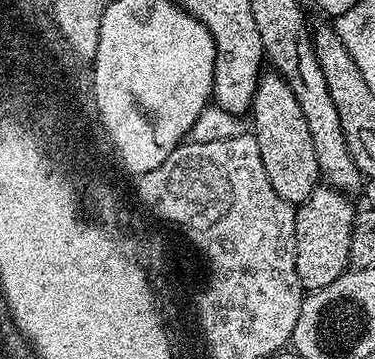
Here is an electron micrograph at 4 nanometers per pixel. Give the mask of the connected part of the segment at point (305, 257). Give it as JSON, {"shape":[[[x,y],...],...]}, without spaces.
{"shape":[[[319,186],[312,194],[297,205],[296,208],[296,274],[300,278],[303,289],[315,292],[324,286],[332,286],[336,278],[340,278],[350,268],[350,247],[352,246],[352,226],[356,215],[356,207],[349,195],[339,192],[337,188]]]}

